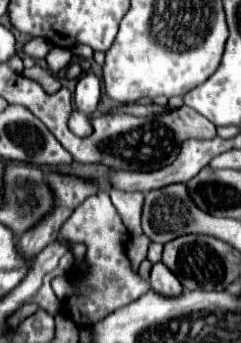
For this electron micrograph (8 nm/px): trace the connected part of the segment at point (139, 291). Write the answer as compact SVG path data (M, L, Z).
M97 192L91 198L87 198L85 204L77 206L71 218L61 226L61 236L87 244L85 258L89 262L89 272L85 276L71 278L73 284L81 286L81 296L73 296L63 302L65 316L71 318L77 326L93 326L117 308L131 304L151 288L149 282L141 280L141 276L131 270L129 258L125 254L129 232L123 226L107 192Z

